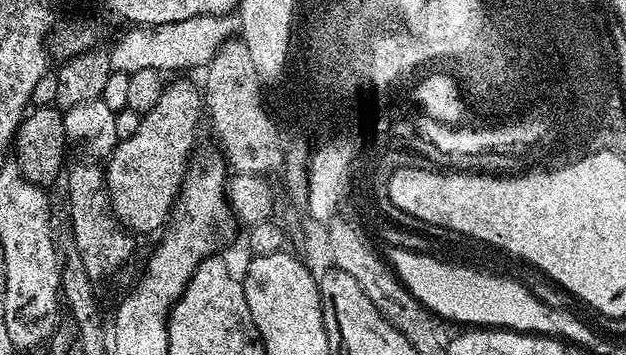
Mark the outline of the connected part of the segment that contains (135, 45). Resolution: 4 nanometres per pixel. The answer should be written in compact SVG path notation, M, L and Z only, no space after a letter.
M196 16L184 22L160 24L154 27L134 26L114 45L108 48L110 66L116 72L132 73L138 70L156 70L163 74L174 74L177 68L198 68L209 64L220 45L231 39L236 24L230 18Z

